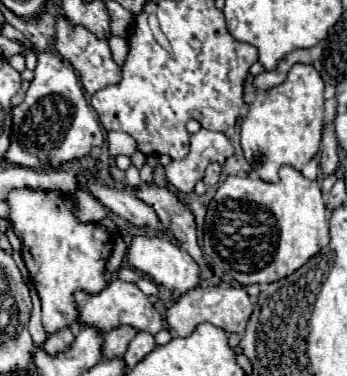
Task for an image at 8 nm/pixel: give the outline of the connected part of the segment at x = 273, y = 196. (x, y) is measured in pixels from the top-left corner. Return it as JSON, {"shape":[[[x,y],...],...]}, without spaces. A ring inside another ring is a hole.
{"shape":[[[282,166],[278,182],[264,182],[258,176],[228,176],[226,182],[218,188],[214,200],[208,206],[206,224],[204,224],[204,252],[226,276],[234,278],[242,286],[278,282],[290,276],[294,270],[304,266],[312,256],[316,256],[326,244],[328,236],[328,218],[326,206],[322,200],[320,184],[316,180],[304,178],[292,166]]]}

